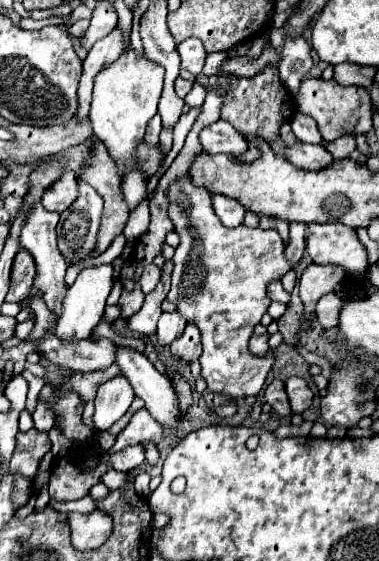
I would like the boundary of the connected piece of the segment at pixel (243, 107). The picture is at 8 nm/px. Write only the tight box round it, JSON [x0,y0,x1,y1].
[196,68,296,162]

